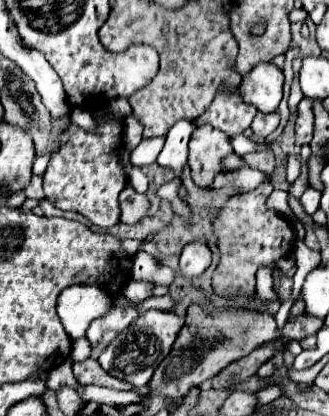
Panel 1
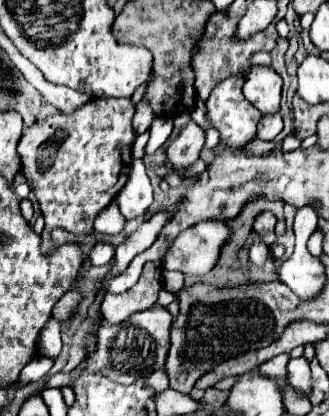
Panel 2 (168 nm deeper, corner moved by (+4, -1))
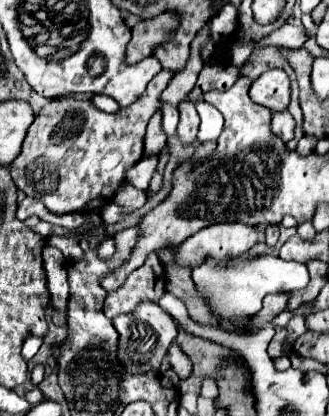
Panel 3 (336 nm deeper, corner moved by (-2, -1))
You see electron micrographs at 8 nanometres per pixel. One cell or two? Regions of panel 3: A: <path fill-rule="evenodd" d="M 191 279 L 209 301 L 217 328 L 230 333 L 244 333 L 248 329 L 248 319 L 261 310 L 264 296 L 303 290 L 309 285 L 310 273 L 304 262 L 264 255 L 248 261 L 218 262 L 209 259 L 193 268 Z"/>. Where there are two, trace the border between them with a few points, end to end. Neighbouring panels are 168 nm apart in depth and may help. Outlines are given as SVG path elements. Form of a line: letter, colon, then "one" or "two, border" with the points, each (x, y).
A: one

